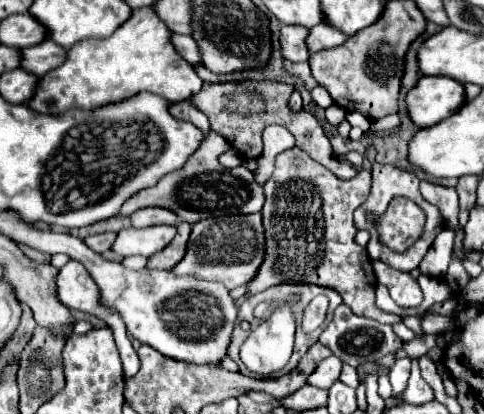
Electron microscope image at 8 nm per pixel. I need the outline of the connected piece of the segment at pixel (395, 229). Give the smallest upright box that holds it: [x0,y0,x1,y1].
[378,198,424,252]

